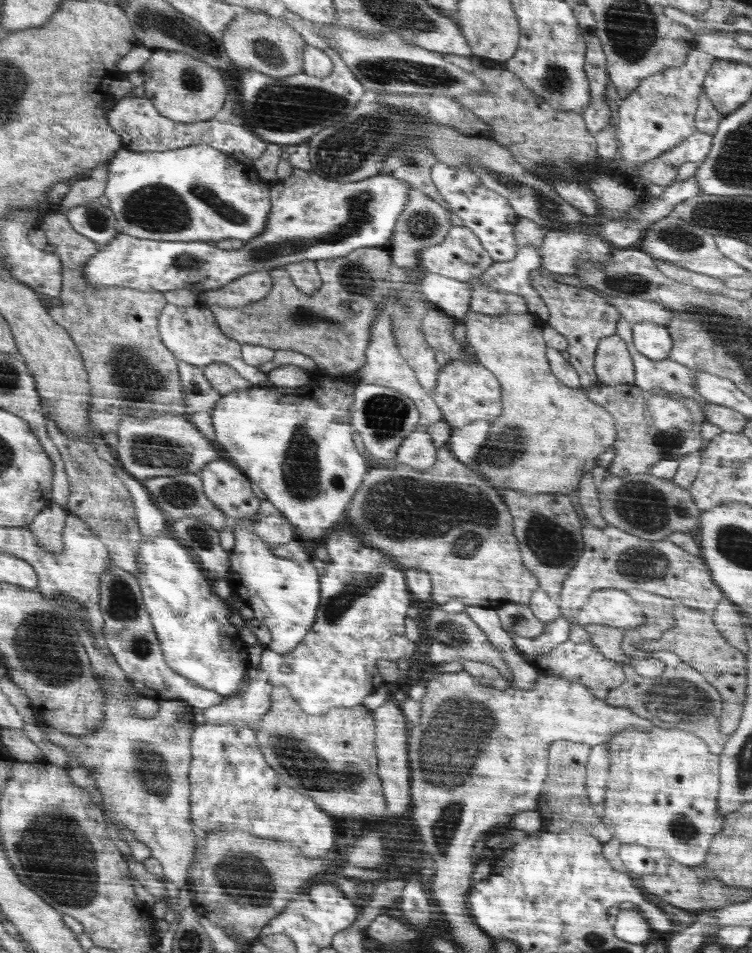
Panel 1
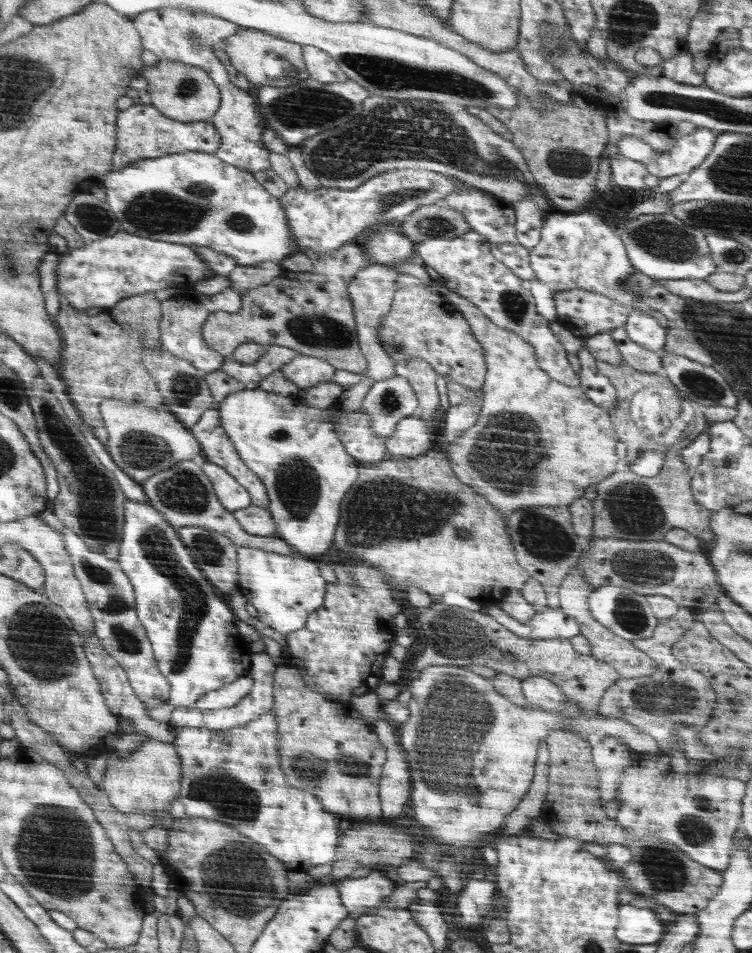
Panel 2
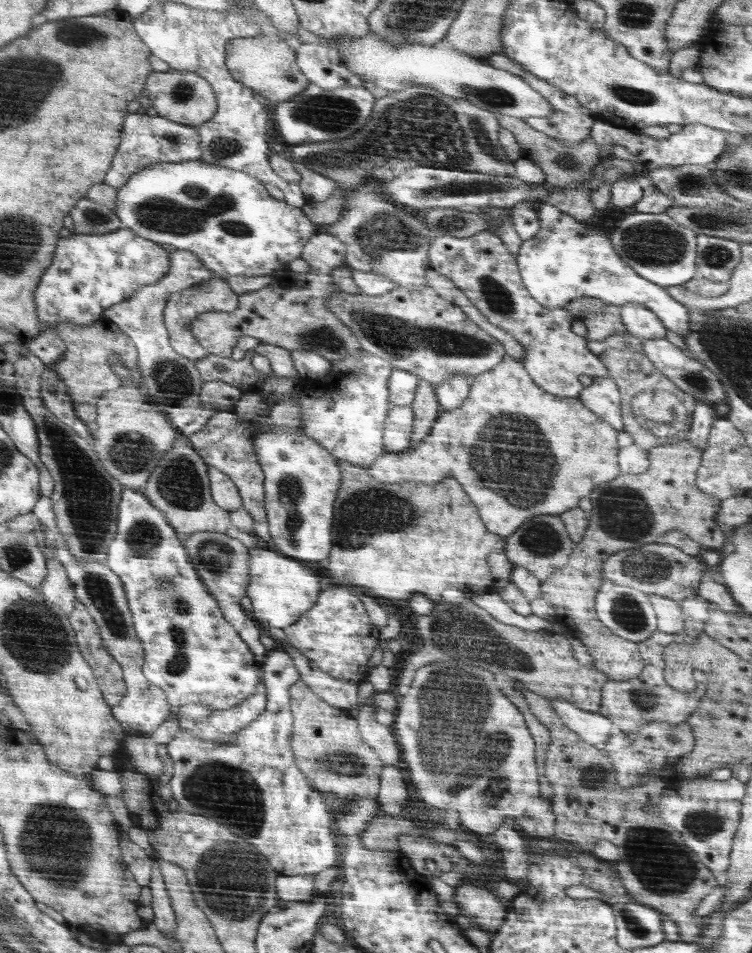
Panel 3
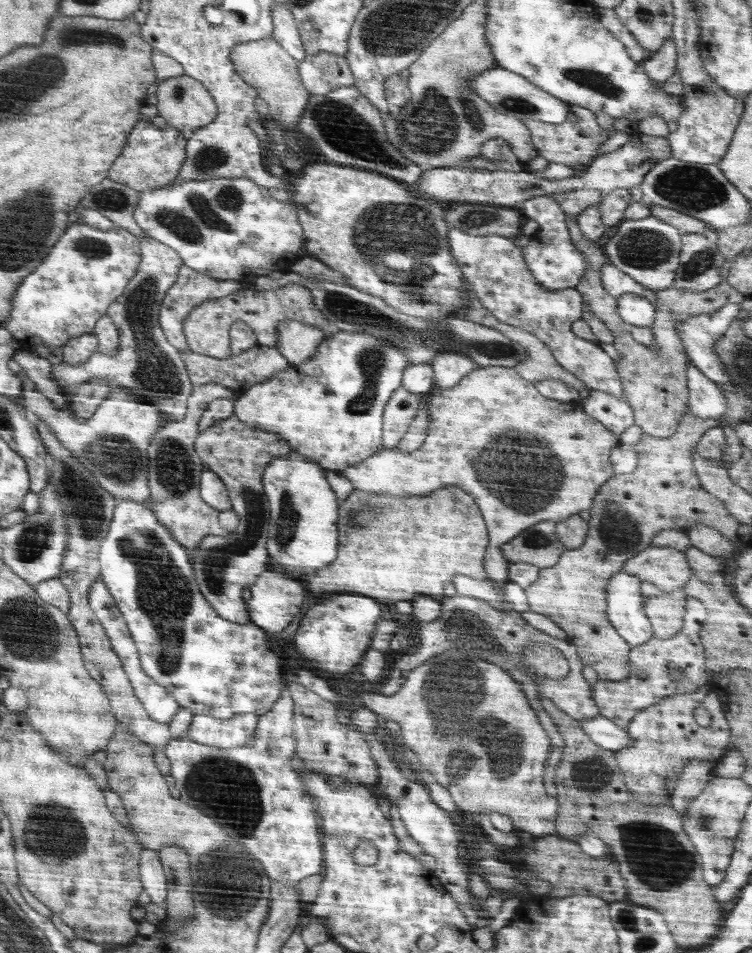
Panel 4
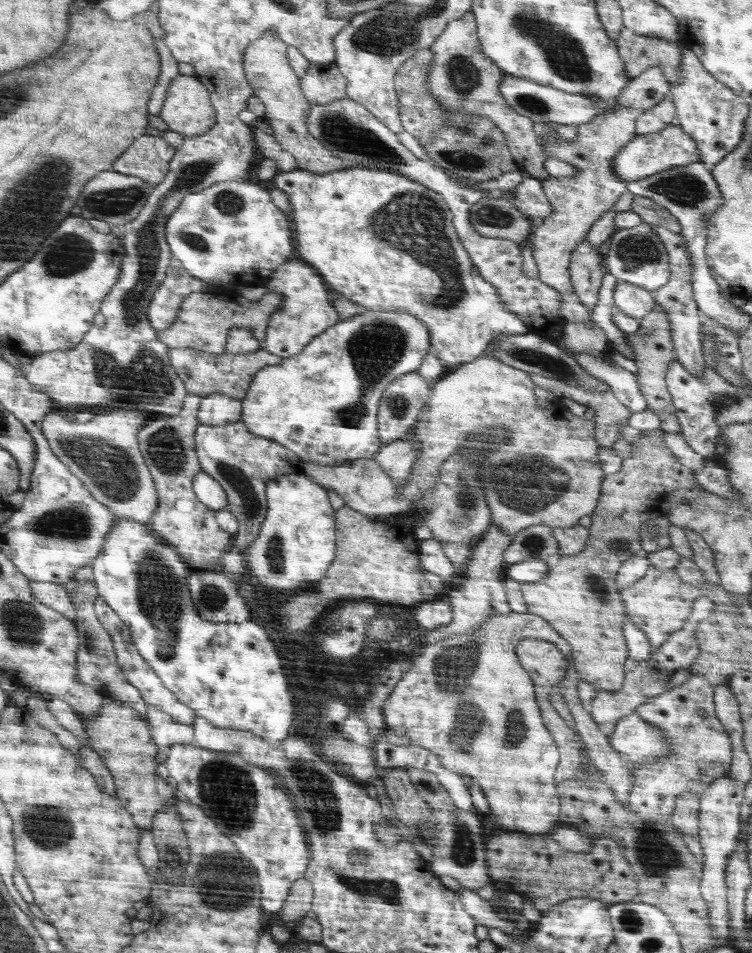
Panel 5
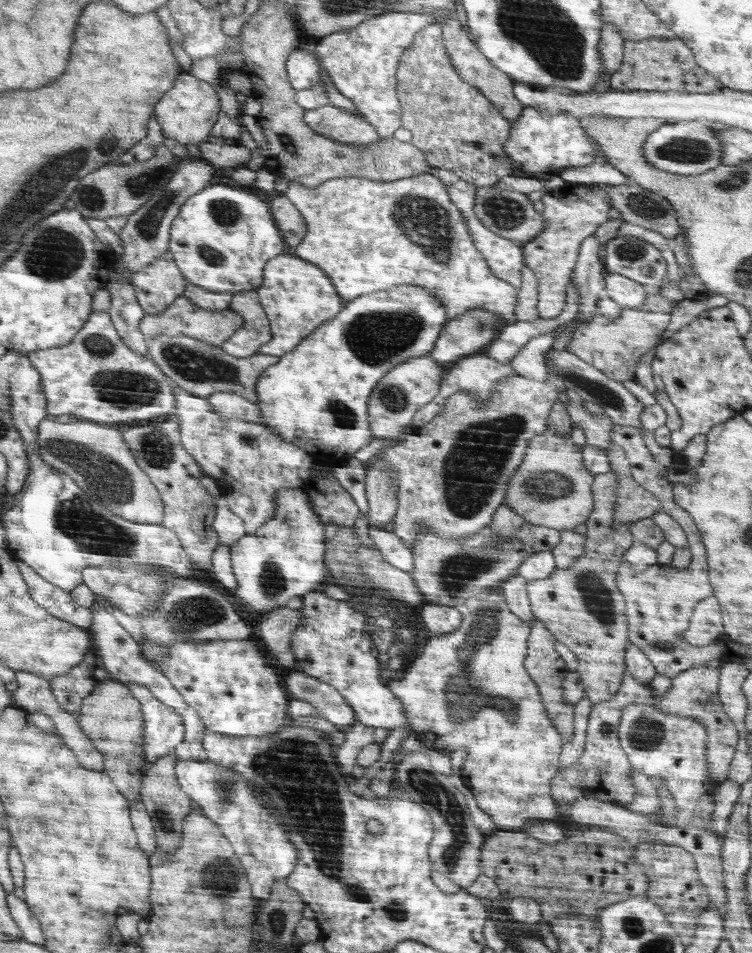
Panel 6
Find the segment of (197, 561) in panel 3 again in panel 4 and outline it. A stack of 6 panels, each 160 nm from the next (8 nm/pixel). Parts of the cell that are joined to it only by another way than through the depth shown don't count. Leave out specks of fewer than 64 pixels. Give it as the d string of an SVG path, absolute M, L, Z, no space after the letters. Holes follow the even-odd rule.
M233 415L200 432L196 438L196 451L205 468L215 472L224 482L239 518L236 531L226 536L210 535L193 552L197 583L202 596L213 605L218 616L246 625L251 621L248 620L242 592L256 582L258 575L269 569L267 522L270 511L263 485L265 468L274 459L290 454L292 447L276 432L244 425Z

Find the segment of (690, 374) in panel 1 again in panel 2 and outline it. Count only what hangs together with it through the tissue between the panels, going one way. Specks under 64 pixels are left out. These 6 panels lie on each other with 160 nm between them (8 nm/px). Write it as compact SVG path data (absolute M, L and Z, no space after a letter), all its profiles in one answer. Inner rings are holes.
M618 327L609 331L616 342L616 348L622 360L636 371L660 374L660 353L646 350L644 346L628 339L625 327Z

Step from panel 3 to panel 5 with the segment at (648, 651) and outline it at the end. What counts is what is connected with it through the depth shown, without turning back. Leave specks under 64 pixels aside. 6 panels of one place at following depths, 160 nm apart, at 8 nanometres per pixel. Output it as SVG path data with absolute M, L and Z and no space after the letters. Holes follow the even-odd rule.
M708 597L698 599L698 604L694 604L694 616L690 616L690 624L686 624L686 628L682 628L682 632L674 632L674 640L670 640L670 644L666 644L666 648L658 647L655 651L652 650L649 659L643 661L627 660L625 682L620 691L597 691L595 697L588 704L588 710L600 725L602 733L610 736L617 724L626 716L632 715L638 707L648 703L649 699L654 699L658 695L684 684L691 677L691 666L699 653L696 632L700 624L712 615L712 610L714 610L714 603Z

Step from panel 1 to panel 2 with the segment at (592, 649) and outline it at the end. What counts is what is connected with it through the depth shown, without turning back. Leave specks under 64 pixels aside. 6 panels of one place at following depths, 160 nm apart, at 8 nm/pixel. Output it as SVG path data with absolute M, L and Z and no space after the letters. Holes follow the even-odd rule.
M442 602L432 603L418 616L418 624L426 638L426 648L416 658L416 673L436 665L468 667L477 664L514 678L541 676L557 684L566 697L589 711L598 710L605 692L620 678L613 665L590 654L578 653L569 639L518 636L480 611L446 606Z

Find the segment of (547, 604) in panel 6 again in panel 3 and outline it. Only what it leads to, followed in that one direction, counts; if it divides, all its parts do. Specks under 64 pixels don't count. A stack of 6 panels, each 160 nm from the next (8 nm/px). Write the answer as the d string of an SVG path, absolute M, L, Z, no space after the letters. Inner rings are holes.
M686 435L676 439L667 440L665 444L650 448L647 453L650 466L646 472L638 475L619 475L617 479L604 483L589 495L592 501L592 510L588 513L589 528L585 531L584 538L580 539L569 556L565 567L557 569L549 576L548 580L541 583L541 598L546 599L555 608L554 618L563 623L564 627L573 638L579 638L593 656L593 666L605 672L610 681L630 680L636 678L644 670L644 660L640 649L634 641L619 637L616 633L602 625L596 611L596 596L604 578L604 562L618 551L644 547L660 542L660 537L668 531L682 531L692 540L701 545L709 546L718 552L723 546L726 535L722 533L716 517L720 509L721 500L702 493L697 486L697 471L700 470L703 452L700 445L693 444L686 439Z

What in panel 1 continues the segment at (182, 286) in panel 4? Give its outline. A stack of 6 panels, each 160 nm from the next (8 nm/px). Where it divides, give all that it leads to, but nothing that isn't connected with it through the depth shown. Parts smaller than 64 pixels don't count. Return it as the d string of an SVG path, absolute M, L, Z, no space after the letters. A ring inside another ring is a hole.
M197 302L194 306L178 306L166 303L160 316L161 340L177 357L180 362L186 362L202 369L212 363L224 363L234 368L242 377L252 382L256 387L272 387L268 375L256 366L245 363L241 353L241 345L236 340L226 336L225 332L217 325L216 317L208 305Z

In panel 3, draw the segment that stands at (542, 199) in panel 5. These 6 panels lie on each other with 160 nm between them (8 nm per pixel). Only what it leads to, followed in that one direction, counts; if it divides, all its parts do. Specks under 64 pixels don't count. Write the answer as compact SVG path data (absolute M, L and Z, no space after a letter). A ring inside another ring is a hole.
M545 201L540 202L537 215L541 224L540 230L530 241L521 244L516 258L525 287L534 298L546 308L565 306L568 301L578 297L594 297L616 306L626 303L643 304L661 317L661 321L667 328L666 340L691 357L684 346L684 337L690 330L689 309L671 296L667 286L682 285L695 277L697 273L696 231L678 224L665 212L650 214L628 211L622 217L620 226L614 230L614 234L610 234L610 238L607 232L597 232Z

